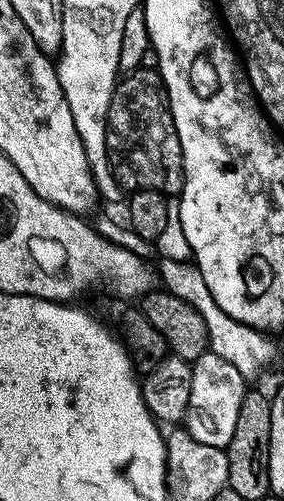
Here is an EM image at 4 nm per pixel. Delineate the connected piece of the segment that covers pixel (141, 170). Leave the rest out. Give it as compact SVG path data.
M142 67L126 72L113 90L109 104L109 148L111 171L122 190L150 189L166 195L180 194L185 186L185 160L169 106L169 96L160 72Z

